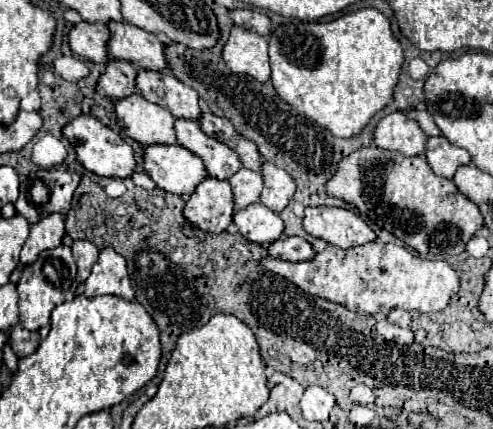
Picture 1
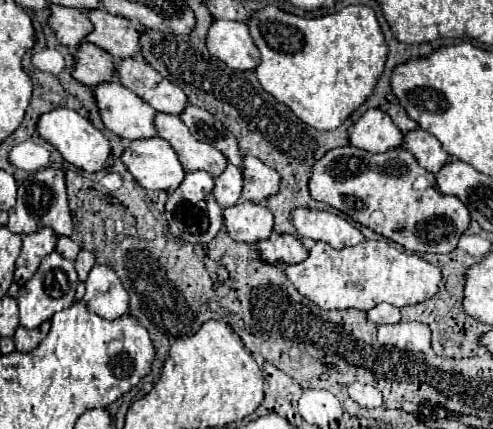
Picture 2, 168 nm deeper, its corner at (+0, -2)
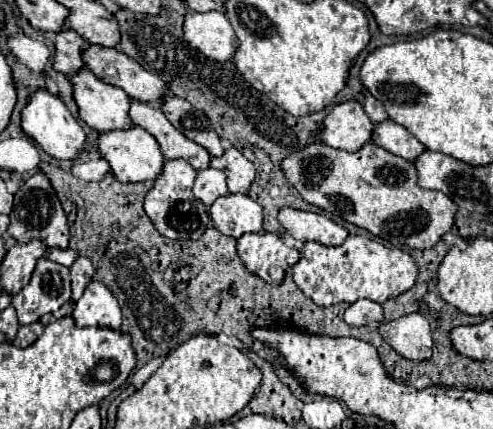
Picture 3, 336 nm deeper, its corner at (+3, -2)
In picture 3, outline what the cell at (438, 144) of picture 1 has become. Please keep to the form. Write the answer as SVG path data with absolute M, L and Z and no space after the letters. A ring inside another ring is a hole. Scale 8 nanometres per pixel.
M383 120L373 126L373 140L377 146L385 148L391 154L397 154L409 162L415 162L415 158L425 150L425 146L403 126L395 124L393 120Z

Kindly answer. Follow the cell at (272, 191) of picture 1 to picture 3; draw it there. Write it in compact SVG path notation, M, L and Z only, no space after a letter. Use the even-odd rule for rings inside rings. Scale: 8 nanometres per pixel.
M227 148L223 156L211 158L211 168L219 168L227 174L227 186L233 194L247 194L255 178L255 166L237 148Z

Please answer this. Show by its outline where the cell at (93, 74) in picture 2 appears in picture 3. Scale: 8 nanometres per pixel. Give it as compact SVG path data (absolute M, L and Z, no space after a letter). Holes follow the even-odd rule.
M69 28L59 30L57 40L55 40L53 68L63 74L75 74L77 70L81 70L85 66L81 60L85 46L87 46L87 42L81 36L77 36L77 32L73 32Z

